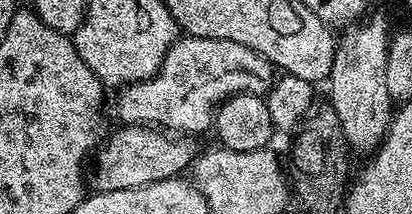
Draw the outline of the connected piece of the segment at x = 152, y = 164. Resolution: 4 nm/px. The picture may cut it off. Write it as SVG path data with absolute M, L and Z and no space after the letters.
M121 126L118 129L118 132L109 141L106 139L95 152L97 173L94 176L92 173L91 184L98 192L131 190L147 186L151 182L172 180L180 177L184 173L181 171L184 168L186 171L199 155L199 147L197 148L196 142L193 141L196 139L185 134L174 138L149 126Z

